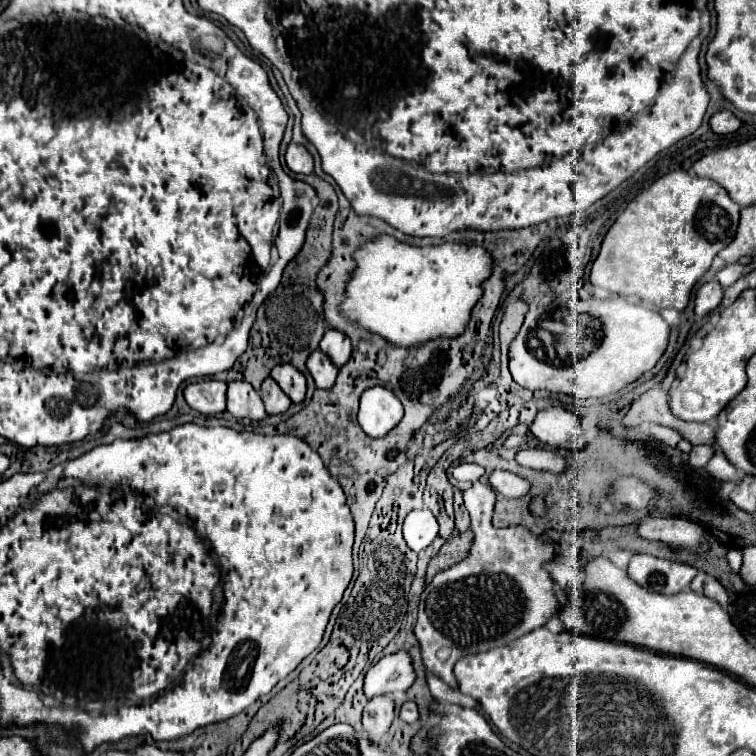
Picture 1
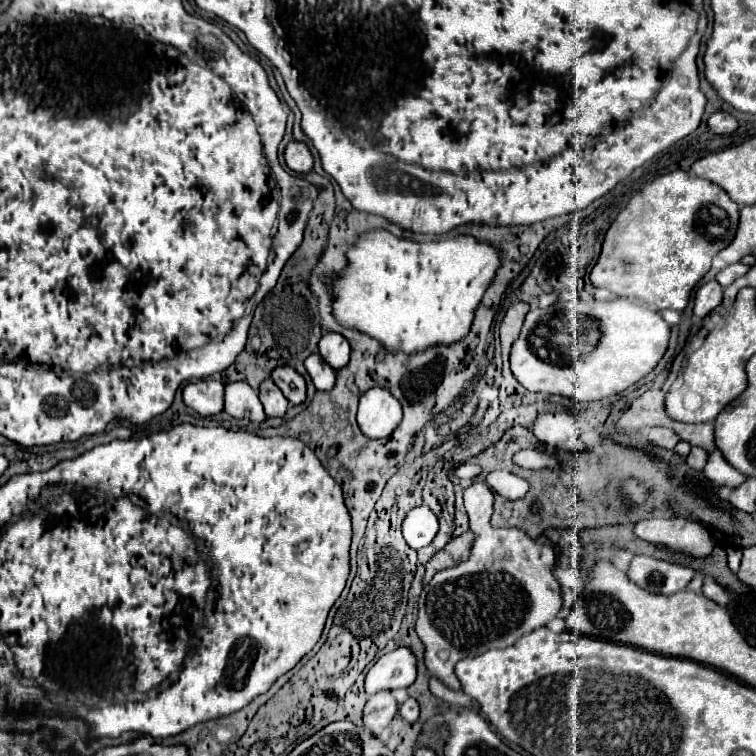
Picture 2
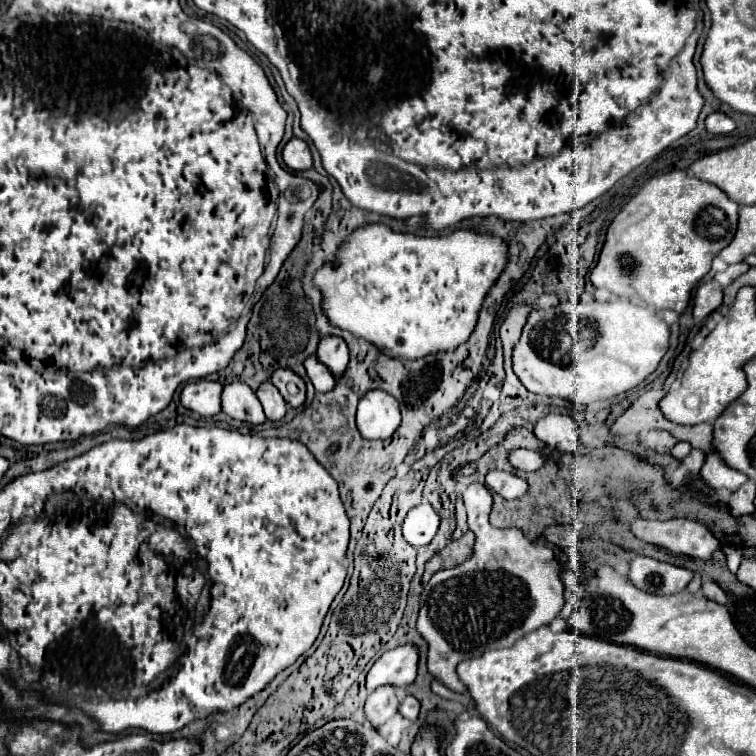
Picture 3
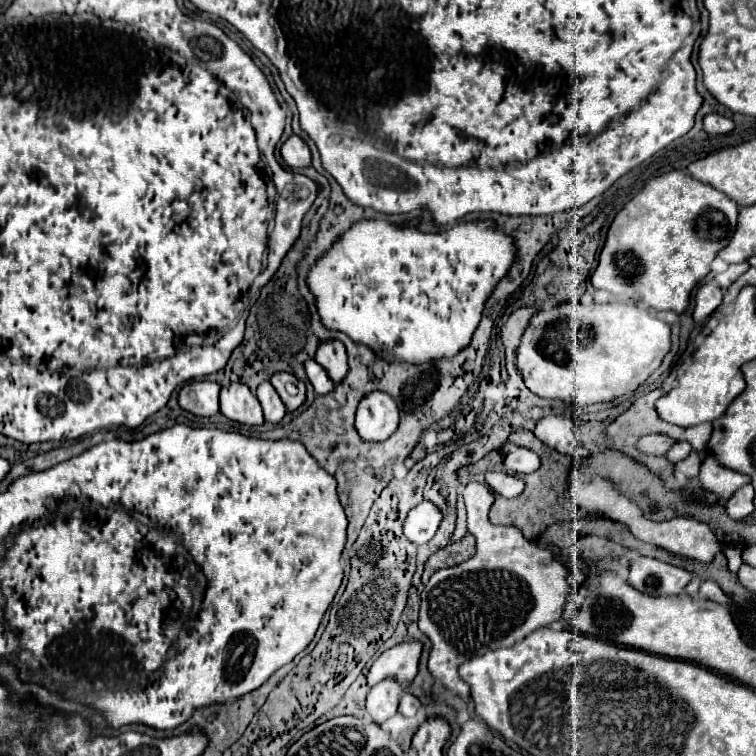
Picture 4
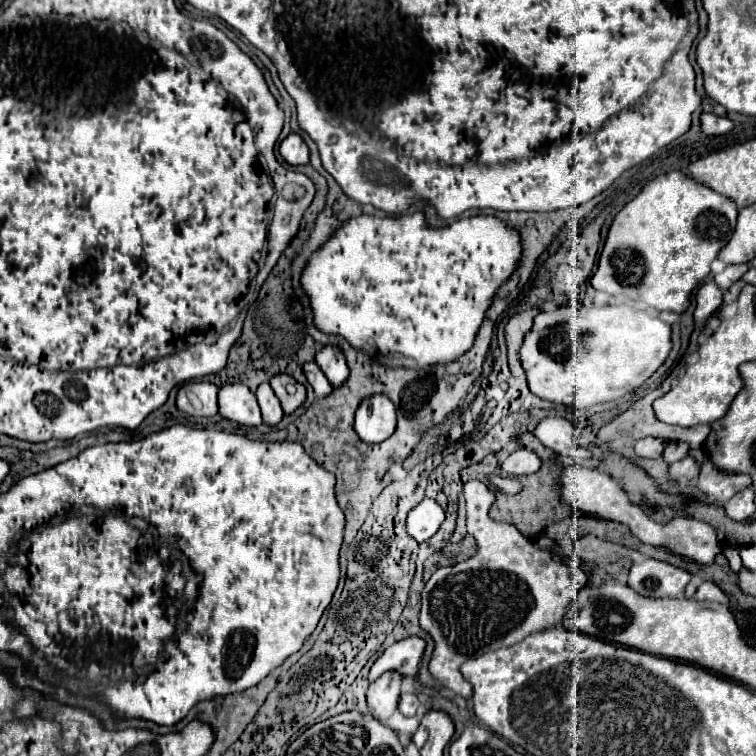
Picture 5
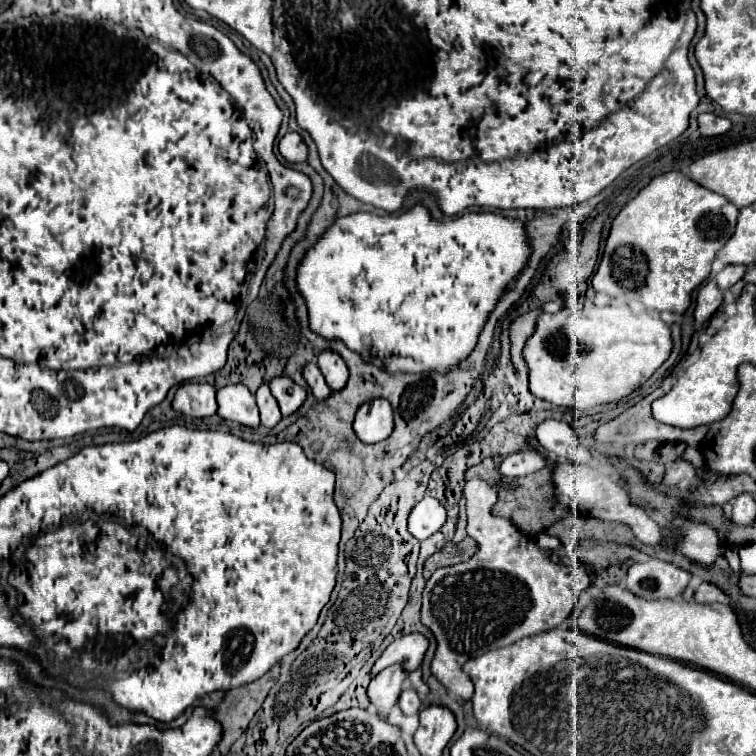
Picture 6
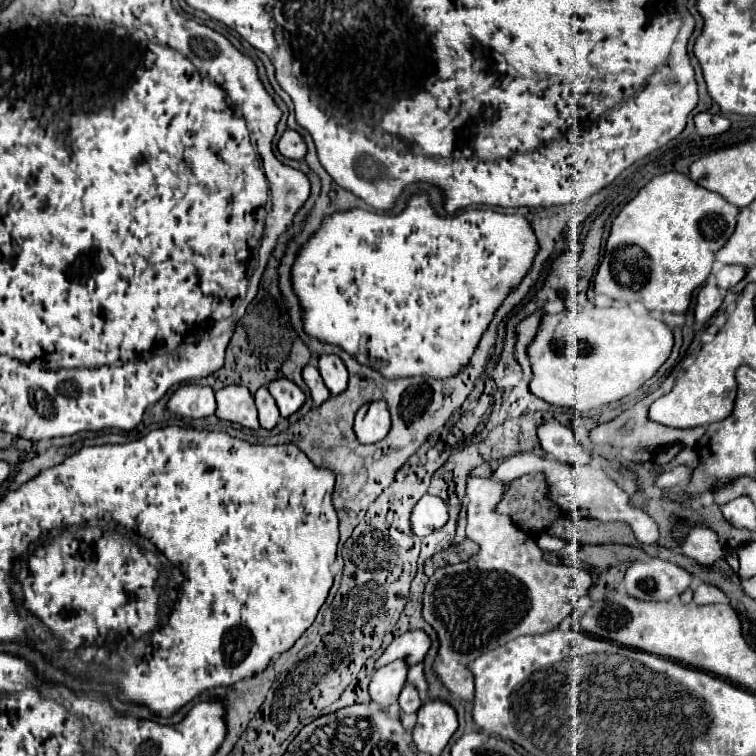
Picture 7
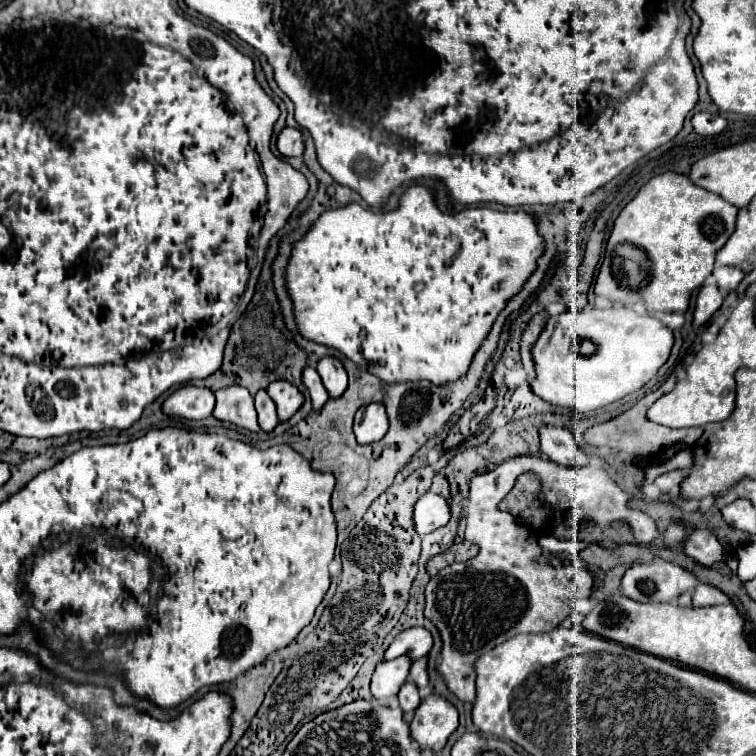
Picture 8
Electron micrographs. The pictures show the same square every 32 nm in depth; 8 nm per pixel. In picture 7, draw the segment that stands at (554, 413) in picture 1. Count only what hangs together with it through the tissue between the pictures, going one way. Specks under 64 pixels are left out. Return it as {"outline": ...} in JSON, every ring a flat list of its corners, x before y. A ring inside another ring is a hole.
{"outline":[[544,422,538,426,538,440,546,454,560,462,570,462,574,466,584,466,590,462,590,454,576,442,570,426,560,422]]}

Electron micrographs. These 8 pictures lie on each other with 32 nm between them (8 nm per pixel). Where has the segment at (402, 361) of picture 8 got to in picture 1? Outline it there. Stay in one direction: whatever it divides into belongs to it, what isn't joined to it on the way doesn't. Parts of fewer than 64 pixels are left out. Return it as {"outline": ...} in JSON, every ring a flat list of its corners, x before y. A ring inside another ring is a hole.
{"outline":[[380,236,354,252,358,268,348,284,340,310,348,320,384,336,388,342,410,346,434,336,460,336,470,308,480,300,480,284,488,278,492,258,480,246,440,244,416,248]]}

